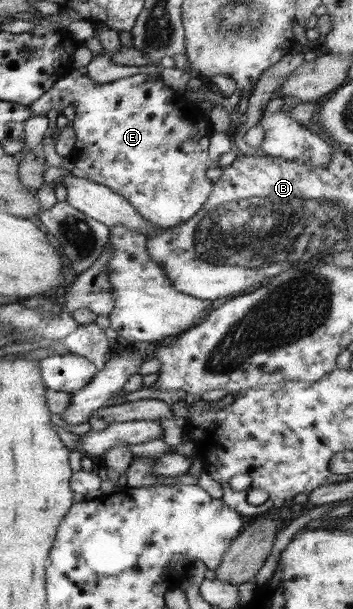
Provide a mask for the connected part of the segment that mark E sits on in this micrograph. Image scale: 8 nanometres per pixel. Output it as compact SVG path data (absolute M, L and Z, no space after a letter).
M73 68L68 75L60 77L48 91L44 92L42 97L28 106L30 111L32 111L32 115L47 114L51 109L56 109L58 113L62 113L62 110L64 110L66 106L70 106L75 113L74 119L71 120L71 126L74 128L76 135L74 148L72 153L68 155L68 157L74 161L74 168L71 170L71 173L76 177L88 179L88 181L91 182L98 182L99 185L108 187L111 191L118 193L118 195L124 196L131 205L134 206L134 209L140 213L141 217L148 219L148 223L150 223L152 227L165 230L166 228L180 224L180 222L188 221L194 214L202 209L202 206L208 201L213 191L214 183L207 177L206 171L210 167L218 166L218 161L214 163L214 161L210 159L210 155L208 155L210 133L207 133L206 137L200 137L200 133L198 133L198 129L196 128L196 123L198 123L200 119L207 122L206 113L203 112L196 103L188 101L183 92L168 87L168 84L164 83L159 75L137 73L136 75L132 75L132 77L118 79L118 81L113 81L112 83L92 83L90 77L84 72L84 69L79 70Z

